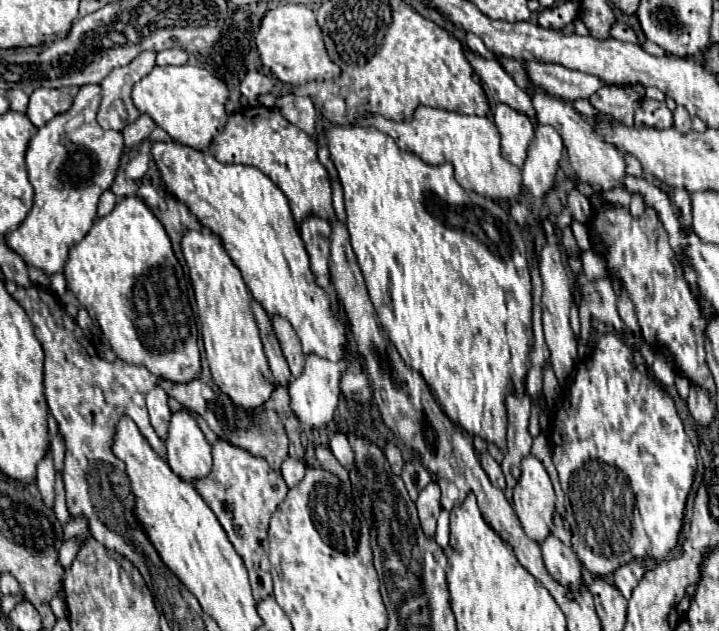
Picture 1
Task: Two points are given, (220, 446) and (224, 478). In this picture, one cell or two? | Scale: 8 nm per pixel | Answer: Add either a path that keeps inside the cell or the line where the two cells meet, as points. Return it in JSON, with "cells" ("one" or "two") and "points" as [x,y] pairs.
{"cells":"one","points":[[221,462]]}

